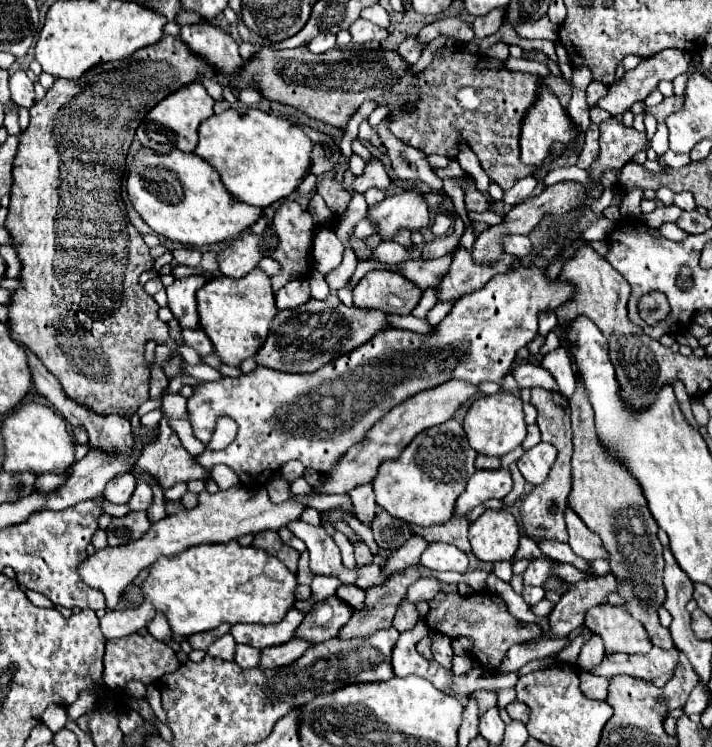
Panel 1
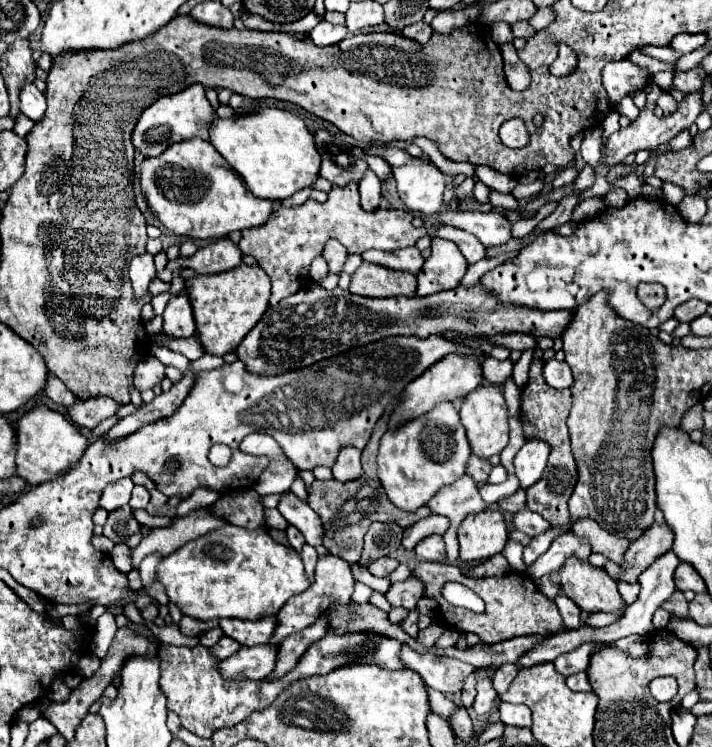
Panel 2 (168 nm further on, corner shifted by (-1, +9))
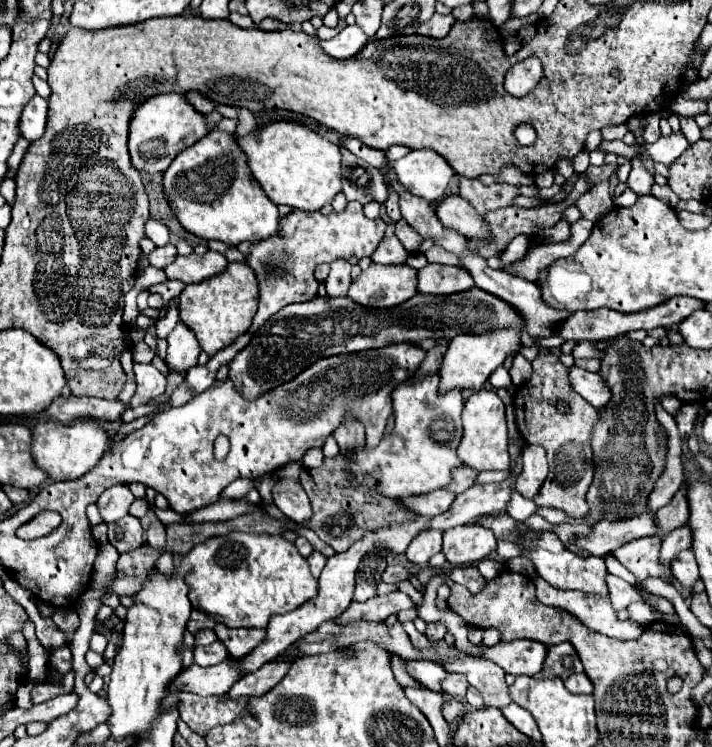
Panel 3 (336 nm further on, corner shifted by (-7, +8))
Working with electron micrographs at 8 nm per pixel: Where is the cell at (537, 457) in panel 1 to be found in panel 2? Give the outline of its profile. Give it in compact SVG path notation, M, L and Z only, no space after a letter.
M536 438L528 440L520 448L520 452L514 458L514 468L520 480L520 486L524 490L542 478L544 468L548 464L548 456L550 456L550 444L536 440Z

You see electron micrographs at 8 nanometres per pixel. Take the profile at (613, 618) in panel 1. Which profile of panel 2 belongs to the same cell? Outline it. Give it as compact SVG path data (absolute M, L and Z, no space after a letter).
M570 558L564 564L564 570L540 578L538 590L548 598L555 598L560 593L558 582L560 582L560 586L564 586L564 595L568 596L570 600L574 600L580 606L580 610L584 610L584 612L600 612L602 610L602 612L614 612L614 614L624 616L626 602L622 600L622 596L616 588L616 582L604 572L604 568L594 568L590 562L580 562L576 558Z

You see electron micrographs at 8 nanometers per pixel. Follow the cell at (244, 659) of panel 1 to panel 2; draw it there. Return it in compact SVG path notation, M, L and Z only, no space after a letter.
M224 636L224 638L220 638L220 642L212 648L212 652L218 656L218 658L230 658L230 656L234 656L238 650L242 648L242 644L240 642L236 642L234 638L228 638L228 636Z

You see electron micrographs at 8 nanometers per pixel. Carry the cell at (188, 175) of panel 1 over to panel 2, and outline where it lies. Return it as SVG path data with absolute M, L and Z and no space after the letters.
M196 138L172 144L168 150L164 150L164 154L156 158L144 158L140 168L140 188L148 202L148 208L172 234L188 238L224 238L234 230L262 226L272 214L272 202L252 196L242 178L228 166L228 162L224 162L220 152L208 140Z

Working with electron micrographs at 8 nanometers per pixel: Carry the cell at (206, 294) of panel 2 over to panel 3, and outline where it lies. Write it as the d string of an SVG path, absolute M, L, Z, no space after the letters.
M228 263L228 267L200 283L186 285L178 295L178 317L180 321L194 331L198 345L210 357L220 349L228 347L234 339L244 335L250 325L254 311L258 307L258 283L254 271L246 263Z

